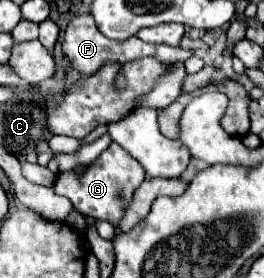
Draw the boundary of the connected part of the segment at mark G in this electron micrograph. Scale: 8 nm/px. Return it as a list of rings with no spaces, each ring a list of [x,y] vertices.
[[[115,141],[97,157],[97,161],[93,161],[91,165],[85,167],[83,173],[77,171],[63,171],[57,175],[57,181],[53,185],[57,195],[63,195],[67,199],[71,199],[73,207],[77,211],[81,211],[87,217],[93,219],[105,219],[111,225],[117,225],[125,205],[129,203],[133,191],[143,183],[145,179],[145,169],[141,167],[139,161],[131,159],[123,147],[119,147]]]

